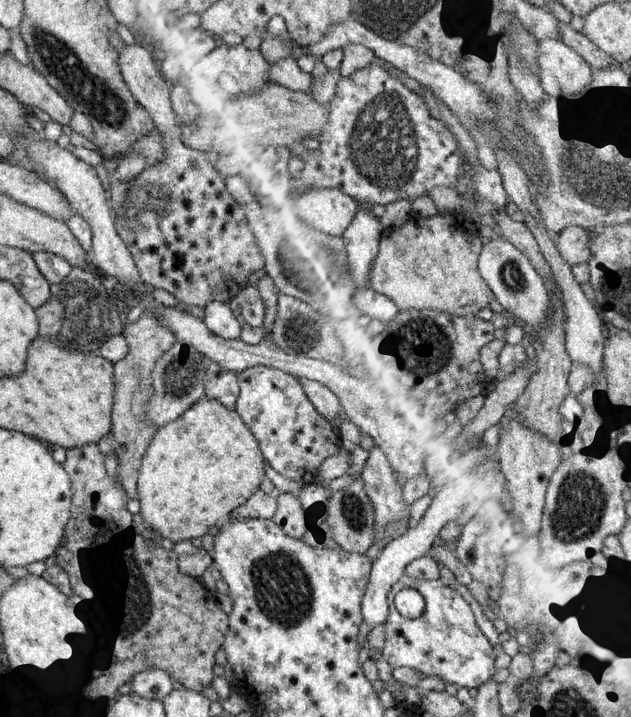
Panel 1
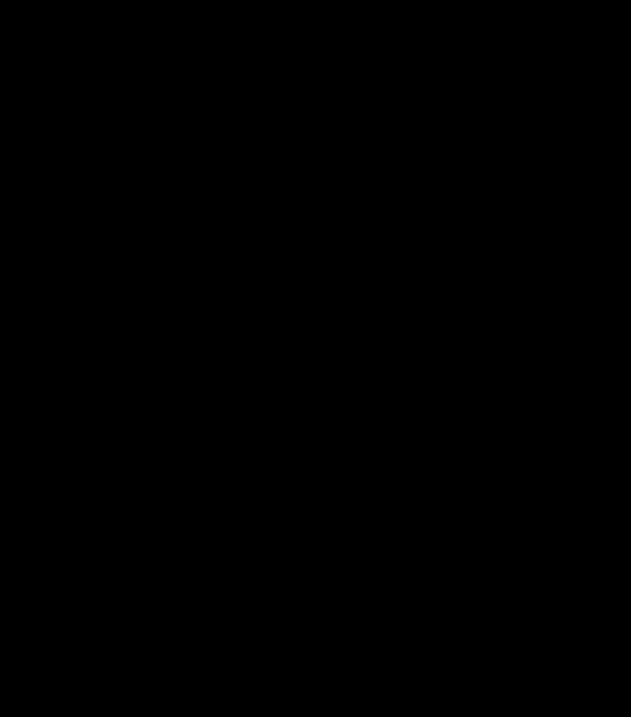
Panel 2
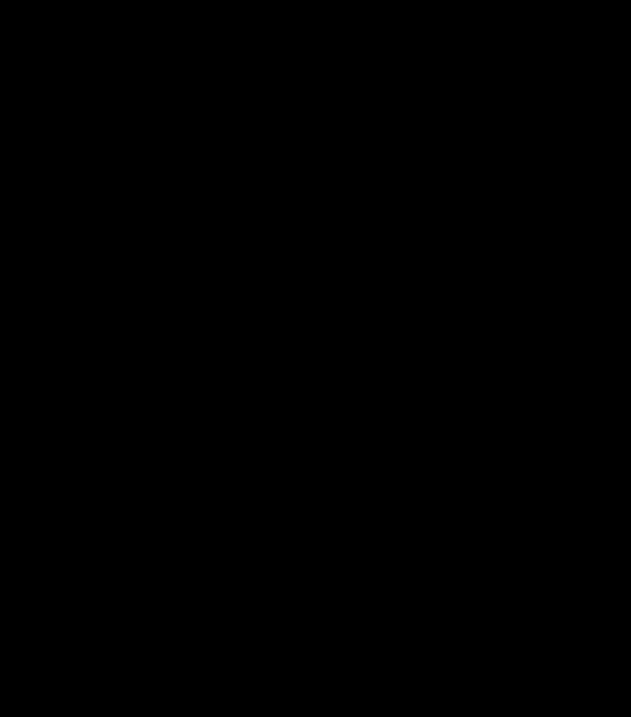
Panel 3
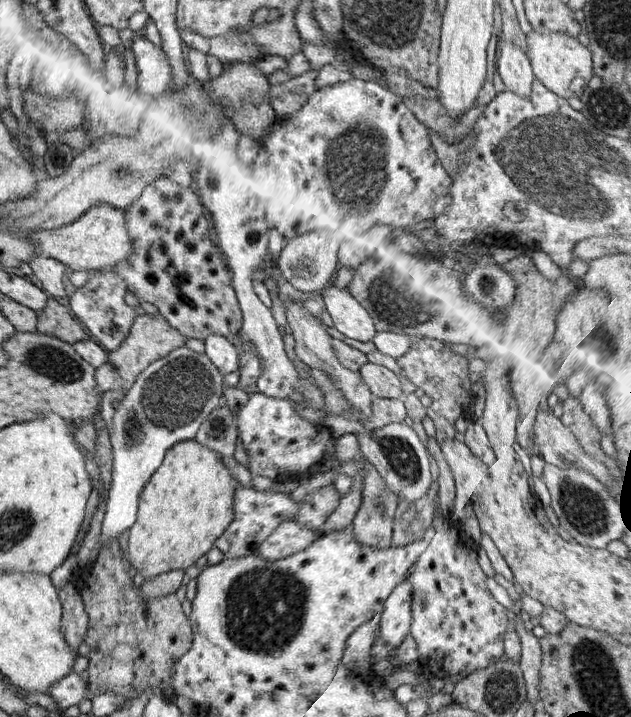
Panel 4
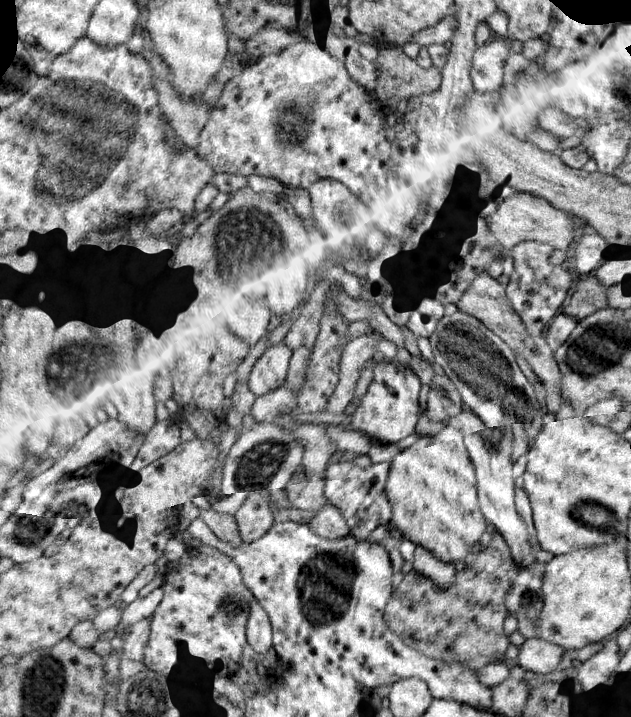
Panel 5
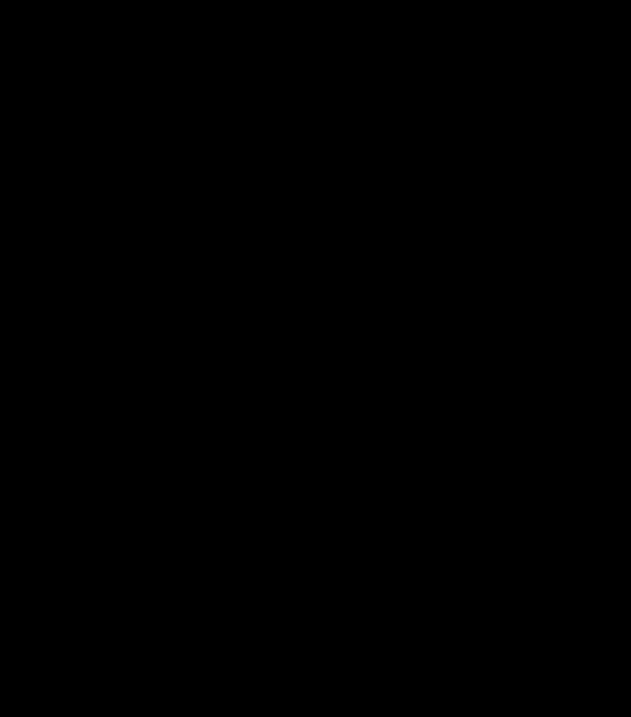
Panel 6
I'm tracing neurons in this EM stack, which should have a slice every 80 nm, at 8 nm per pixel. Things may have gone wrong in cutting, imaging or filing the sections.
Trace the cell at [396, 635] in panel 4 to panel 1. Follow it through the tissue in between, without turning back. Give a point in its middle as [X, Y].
[416, 542]

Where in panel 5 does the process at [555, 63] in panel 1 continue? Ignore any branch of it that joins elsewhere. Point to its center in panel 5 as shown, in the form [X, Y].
[111, 23]

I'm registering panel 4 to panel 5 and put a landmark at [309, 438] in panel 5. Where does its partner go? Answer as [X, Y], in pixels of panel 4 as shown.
[359, 445]

